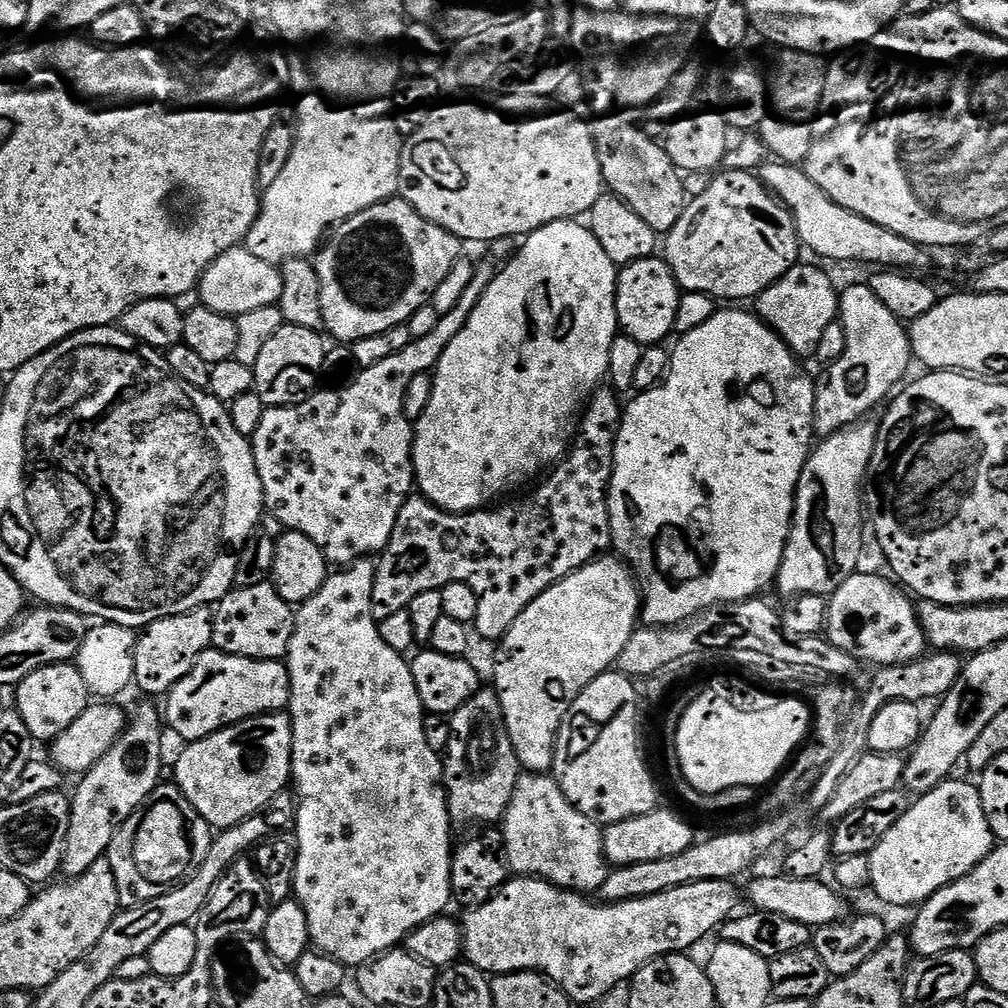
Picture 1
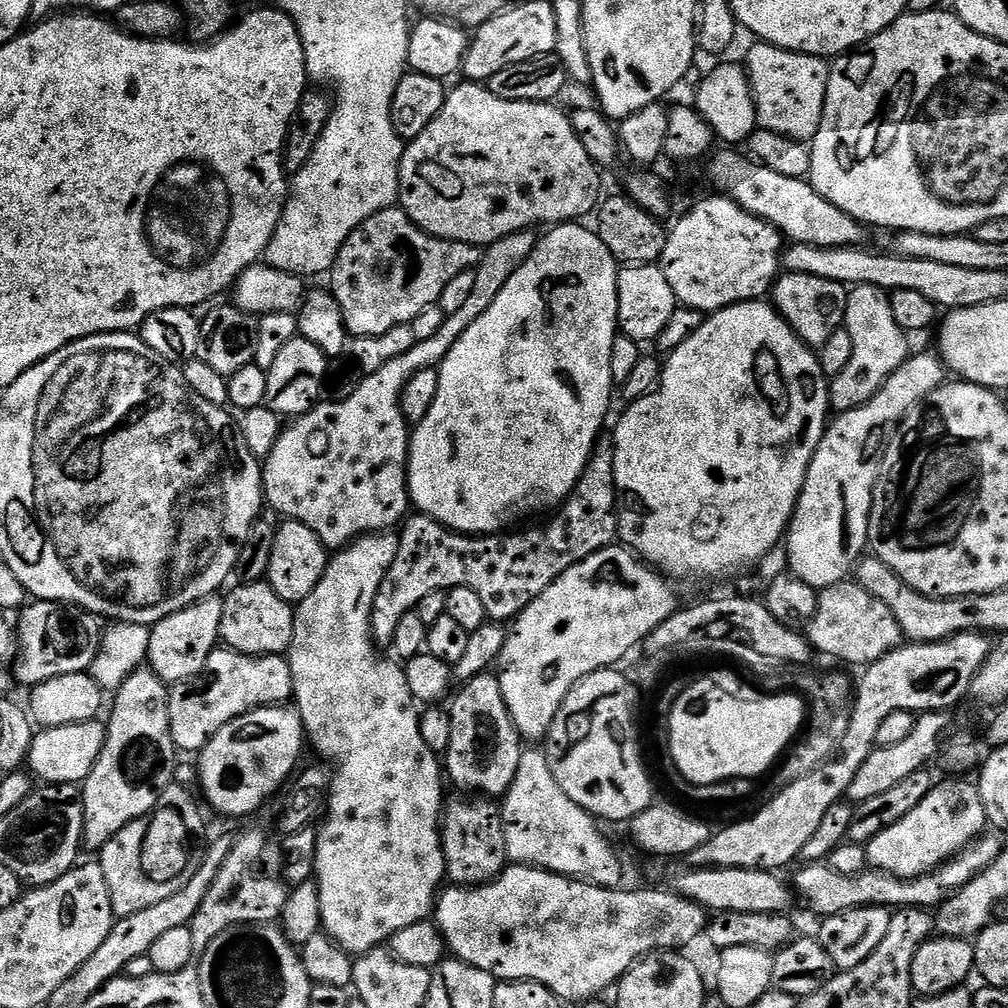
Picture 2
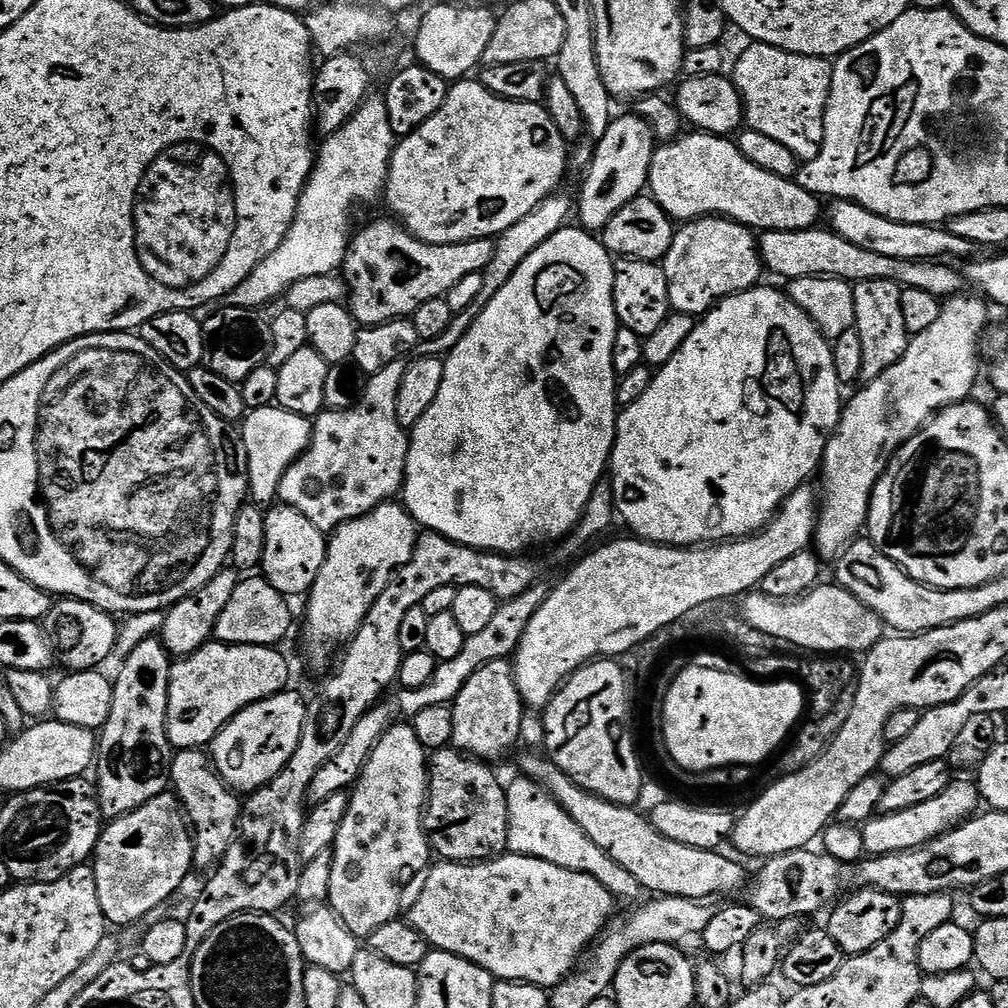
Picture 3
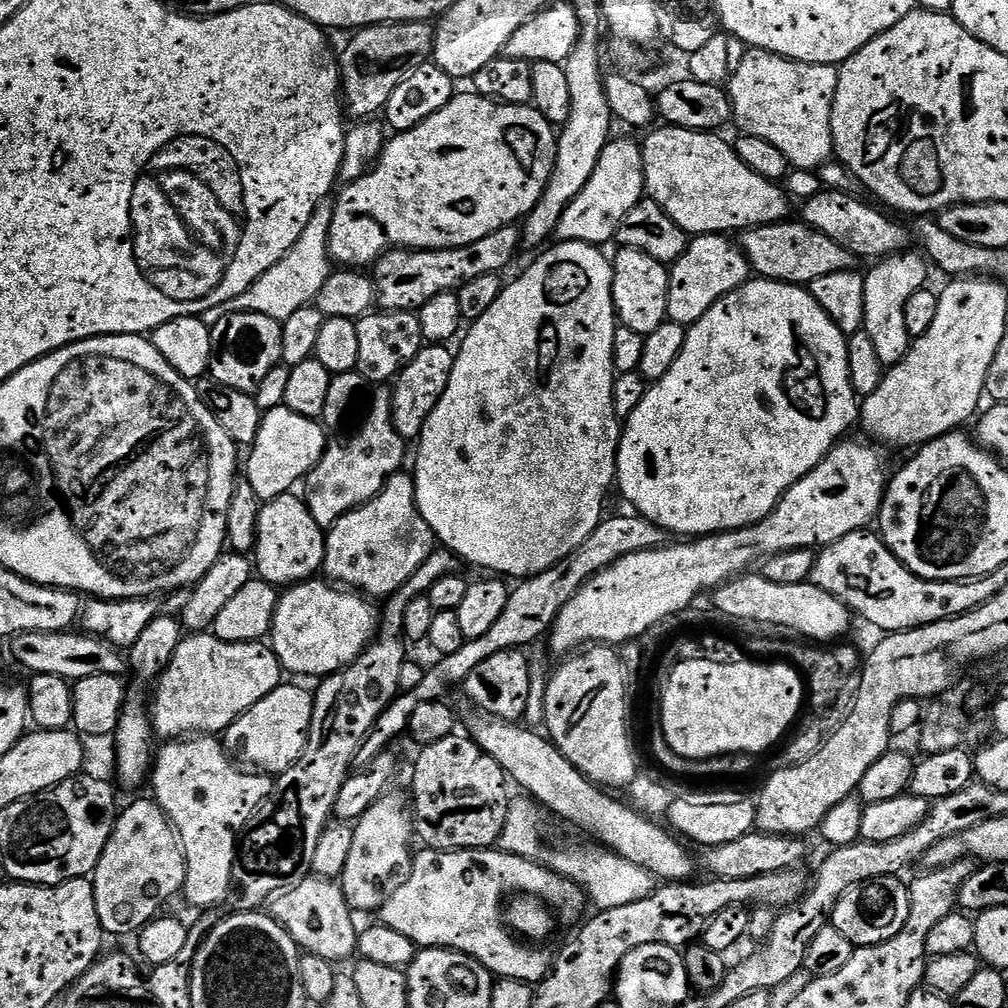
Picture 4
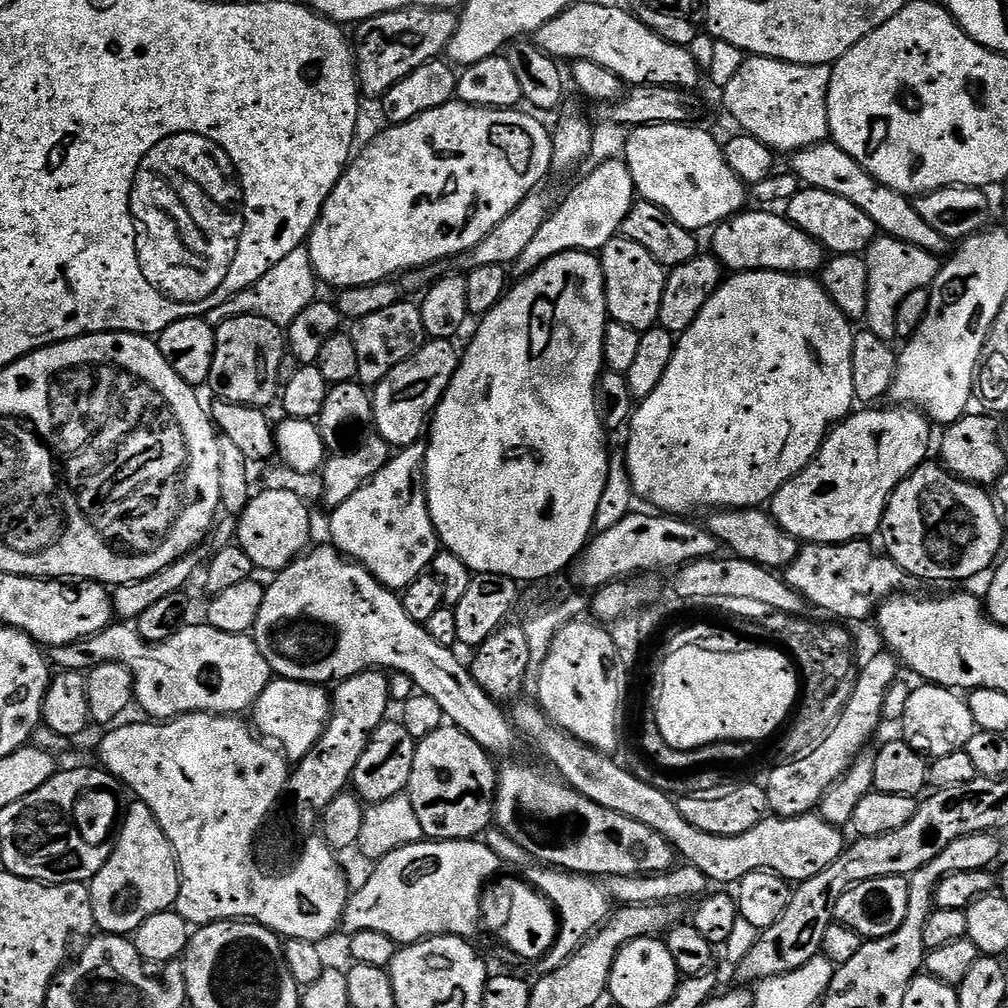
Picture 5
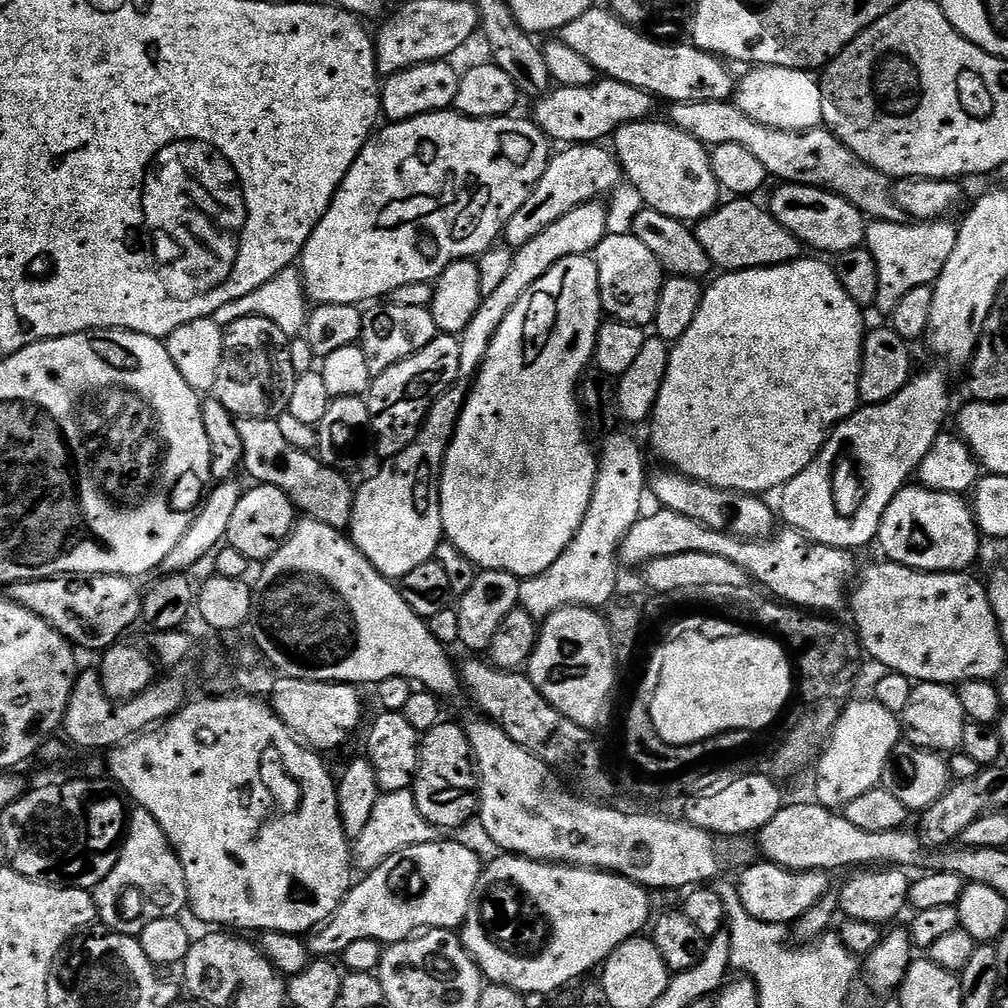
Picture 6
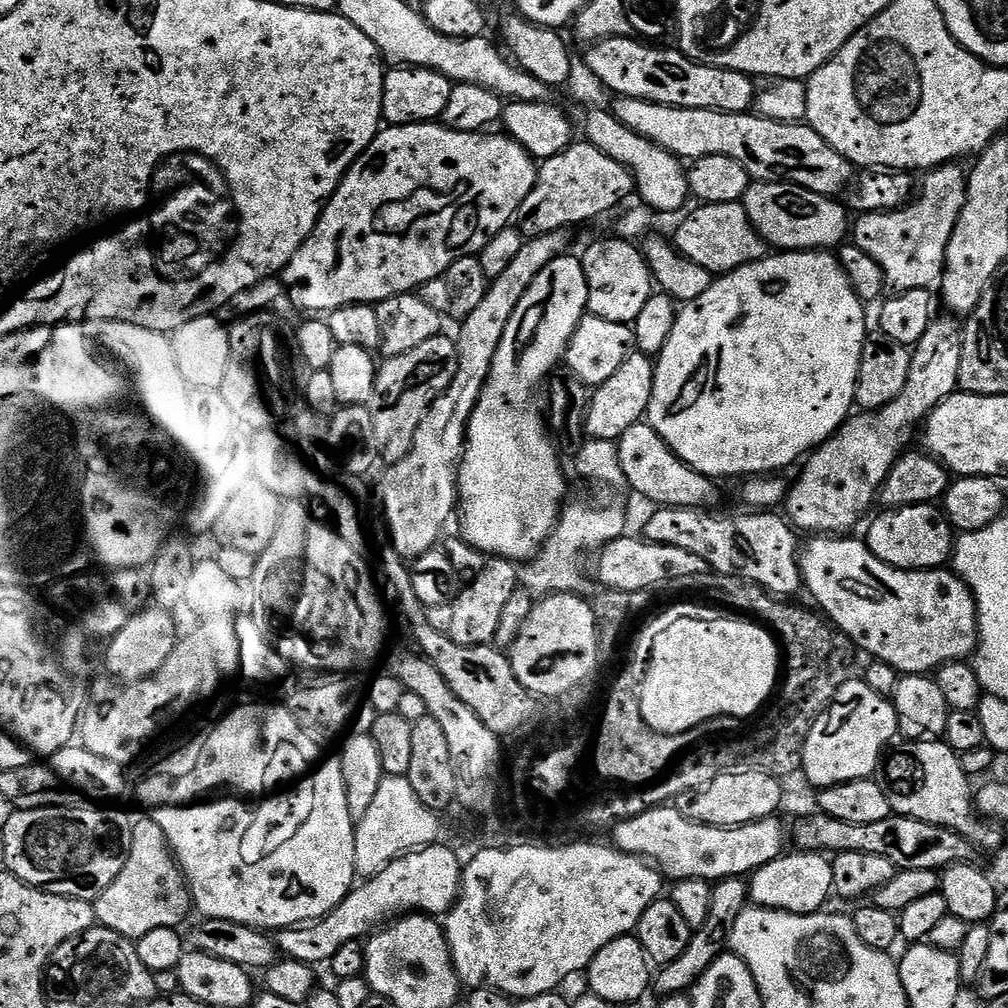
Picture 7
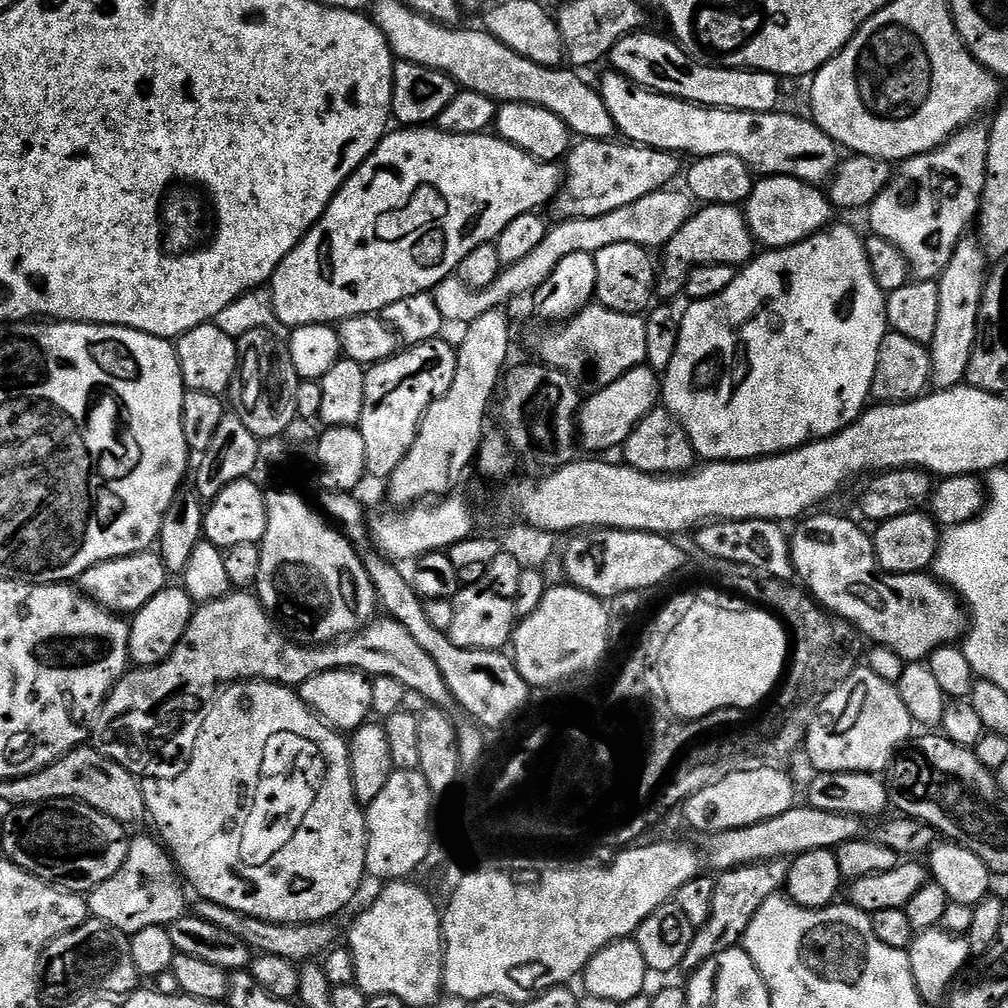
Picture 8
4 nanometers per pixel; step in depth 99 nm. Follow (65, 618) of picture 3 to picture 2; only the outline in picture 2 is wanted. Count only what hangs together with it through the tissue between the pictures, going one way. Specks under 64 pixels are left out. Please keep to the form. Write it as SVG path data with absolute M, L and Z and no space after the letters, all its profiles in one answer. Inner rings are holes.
M36 600L25 605L19 616L16 621L18 649L12 664L13 681L17 685L33 688L50 678L91 669L102 635L101 623L91 612L75 605Z

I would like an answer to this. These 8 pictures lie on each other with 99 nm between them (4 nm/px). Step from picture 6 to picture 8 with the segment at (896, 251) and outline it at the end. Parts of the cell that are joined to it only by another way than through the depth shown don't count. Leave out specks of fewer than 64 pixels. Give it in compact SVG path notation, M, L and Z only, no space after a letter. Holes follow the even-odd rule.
M973 122L968 125L967 128L961 128L960 131L955 132L949 140L944 141L940 147L935 148L932 152L927 152L921 156L915 156L909 160L903 161L893 171L892 179L889 180L888 185L885 186L881 192L874 198L874 202L868 205L866 209L866 215L868 215L868 224L871 235L881 236L886 242L892 244L897 248L908 263L908 271L916 280L936 280L944 273L944 267L950 262L950 258L954 254L954 250L959 246L960 241L965 239L966 232L964 227L971 225L975 221L980 211L980 199L982 198L982 190L984 189L984 183L986 182L986 146L988 145L988 129L980 122Z

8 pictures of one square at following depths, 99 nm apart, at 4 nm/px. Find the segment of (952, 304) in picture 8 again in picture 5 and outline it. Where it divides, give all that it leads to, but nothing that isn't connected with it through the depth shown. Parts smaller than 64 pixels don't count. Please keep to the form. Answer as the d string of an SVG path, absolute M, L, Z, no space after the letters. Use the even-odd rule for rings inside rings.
M892 406L889 412L876 410L853 411L835 425L824 437L824 444L816 453L815 460L803 468L790 482L776 491L770 501L770 514L795 540L810 544L851 544L864 542L868 536L876 536L884 521L888 499L896 487L915 468L929 459L928 447L933 447L934 425L922 412L911 406Z

